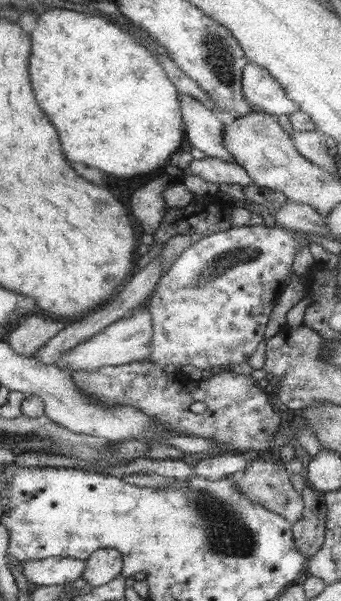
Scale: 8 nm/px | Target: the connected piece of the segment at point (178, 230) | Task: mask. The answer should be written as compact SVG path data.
M217 193L213 195L193 194L192 199L183 208L166 209L166 214L163 214L163 220L159 223L158 229L152 234L153 241L147 248L154 244L162 244L169 240L171 235L200 234L201 237L206 237L237 226L259 226L260 224L263 225L263 220L257 214L241 207L235 207L229 201L223 201L217 197Z

